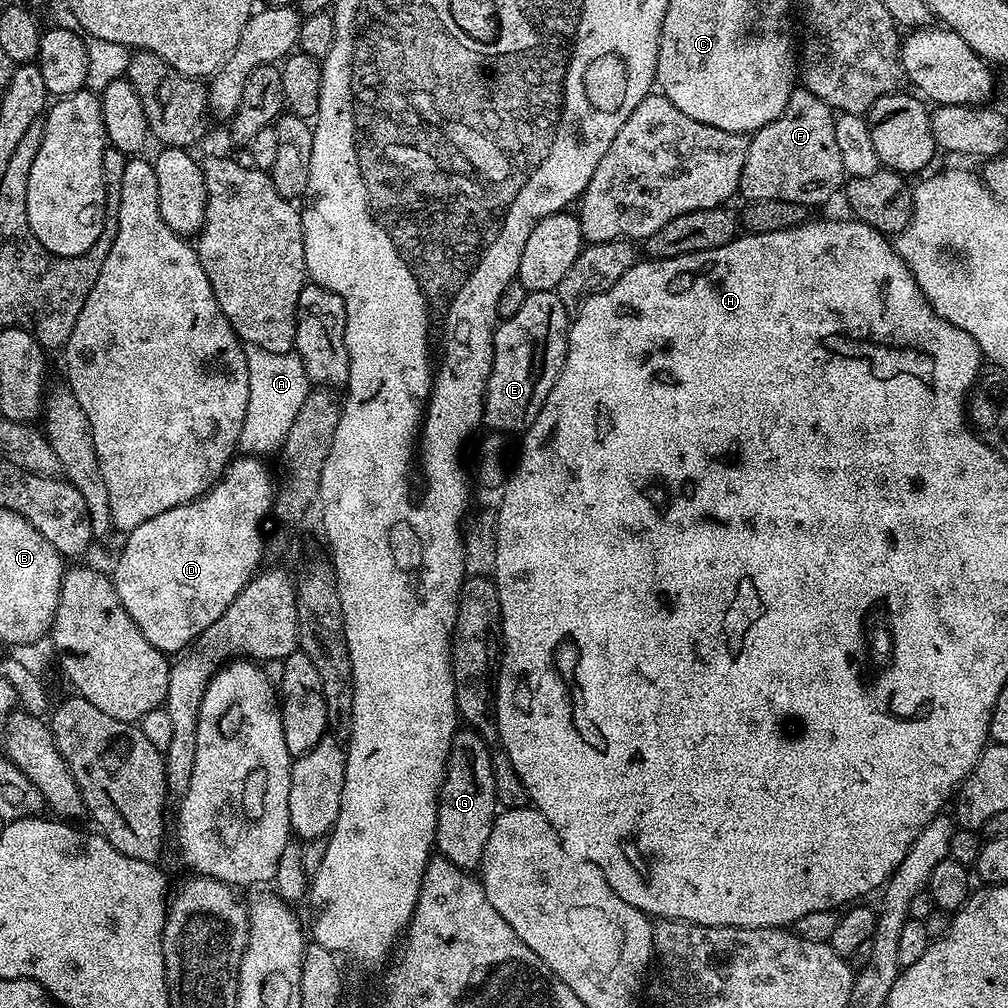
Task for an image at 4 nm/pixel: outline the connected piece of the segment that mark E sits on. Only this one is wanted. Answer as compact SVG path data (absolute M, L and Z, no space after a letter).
M559 291L530 292L526 302L522 302L518 314L501 319L496 331L492 333L492 369L488 375L488 388L484 391L483 423L491 431L501 434L517 432L523 434L538 418L538 410L546 402L554 382L564 365L568 349L568 329L570 327L570 310L562 306Z

